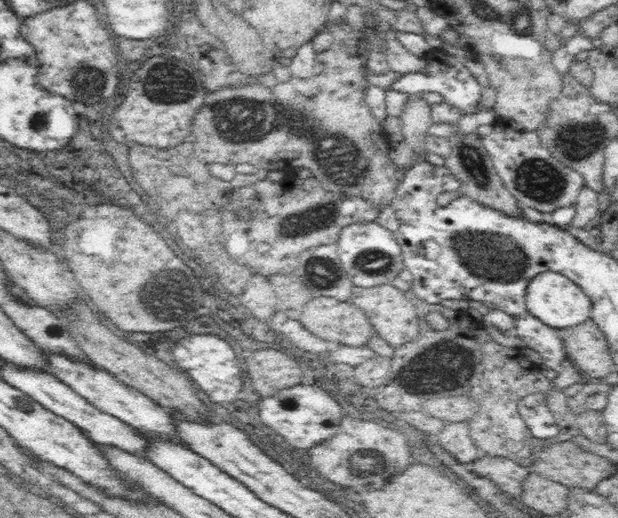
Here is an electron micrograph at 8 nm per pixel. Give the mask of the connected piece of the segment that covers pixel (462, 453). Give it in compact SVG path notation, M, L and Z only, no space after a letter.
M467 422L451 423L442 429L435 437L439 440L442 449L447 449L459 461L471 463L481 458L473 439L471 439L470 426Z

